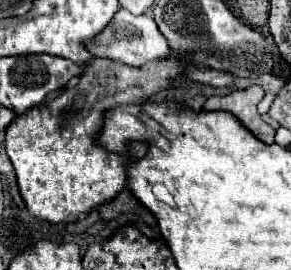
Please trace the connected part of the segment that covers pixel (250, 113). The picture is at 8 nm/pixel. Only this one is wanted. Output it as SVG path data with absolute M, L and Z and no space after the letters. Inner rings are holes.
M249 85L247 89L239 89L233 91L229 95L221 95L221 97L209 97L203 105L205 111L229 111L233 113L251 133L255 133L255 137L259 137L265 143L273 143L275 139L275 129L271 125L267 125L259 111L257 111L257 103L263 99L263 87L261 85Z

